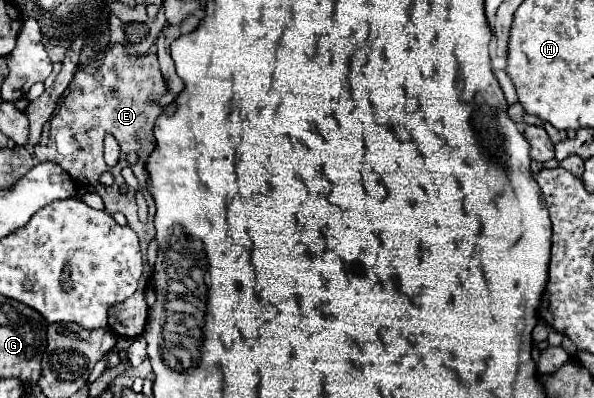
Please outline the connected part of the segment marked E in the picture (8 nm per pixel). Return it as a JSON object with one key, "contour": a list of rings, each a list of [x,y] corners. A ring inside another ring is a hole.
{"contour":[[[108,45],[102,53],[88,59],[86,65],[80,63],[80,67],[74,73],[74,81],[70,81],[68,89],[62,93],[60,101],[54,107],[52,119],[44,125],[40,141],[34,145],[34,157],[44,161],[58,163],[74,181],[78,189],[78,197],[84,193],[98,193],[106,203],[106,213],[124,213],[128,227],[132,227],[140,237],[142,251],[148,249],[150,241],[155,238],[156,229],[154,218],[156,207],[154,201],[144,185],[146,181],[146,155],[154,151],[154,121],[162,113],[162,107],[156,103],[150,103],[152,99],[158,99],[166,93],[166,83],[160,75],[158,57],[154,53],[132,57],[128,55],[124,45]],[[106,135],[112,135],[120,145],[120,161],[116,167],[108,167],[102,157],[102,141]],[[130,151],[138,153],[136,164],[126,163],[126,155]],[[129,166],[140,181],[140,191],[144,193],[144,199],[148,203],[148,221],[142,223],[138,219],[138,205],[136,205],[136,191],[128,191],[126,195],[120,195],[118,187],[124,185],[124,177],[120,175],[122,167]],[[110,171],[114,175],[114,185],[102,187],[98,183],[98,177]]]}

